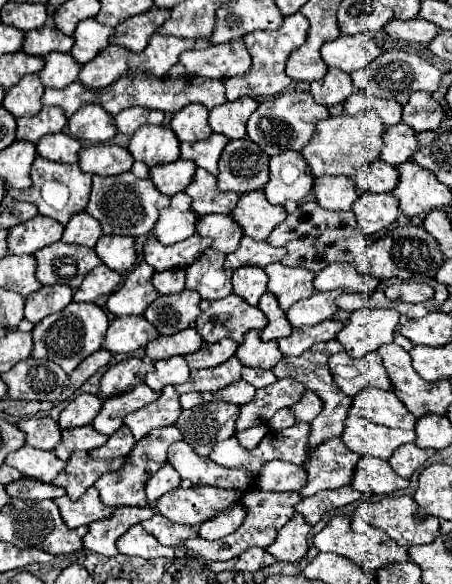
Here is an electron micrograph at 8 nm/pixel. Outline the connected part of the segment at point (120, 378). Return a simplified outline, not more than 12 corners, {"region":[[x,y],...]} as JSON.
{"region":[[136,359],[108,367],[100,395],[130,391],[154,369],[152,361]]}

